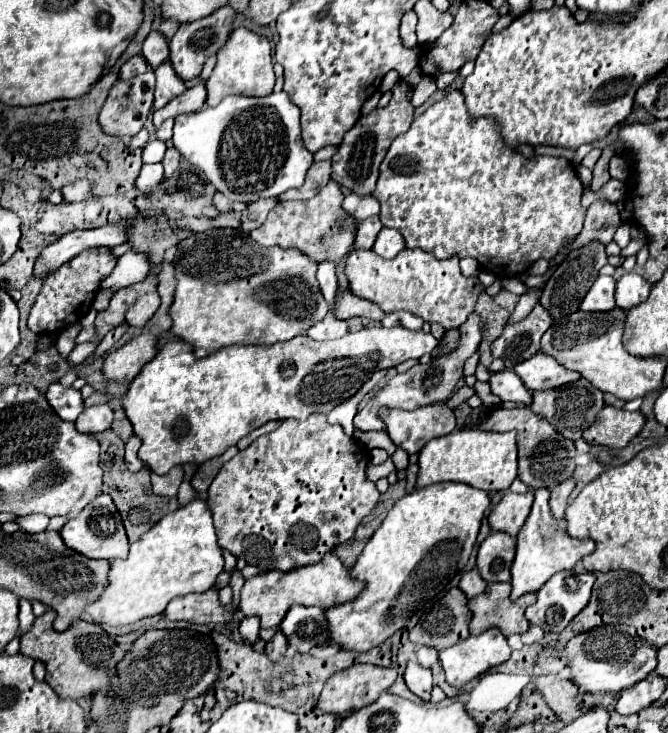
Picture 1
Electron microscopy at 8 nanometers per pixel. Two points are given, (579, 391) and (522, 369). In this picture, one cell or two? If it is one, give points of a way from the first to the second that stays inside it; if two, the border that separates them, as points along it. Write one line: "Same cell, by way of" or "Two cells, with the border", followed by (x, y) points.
Two cells, with the border (531, 391), (561, 388), (562, 386), (583, 379)

